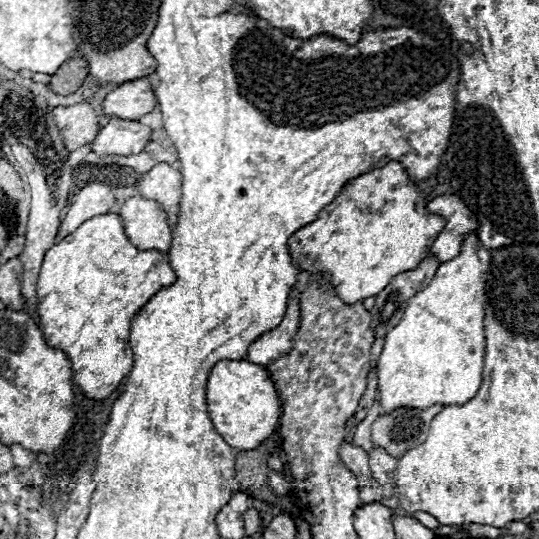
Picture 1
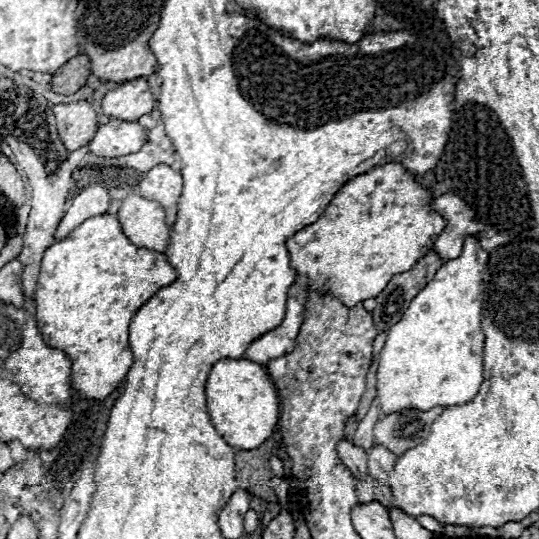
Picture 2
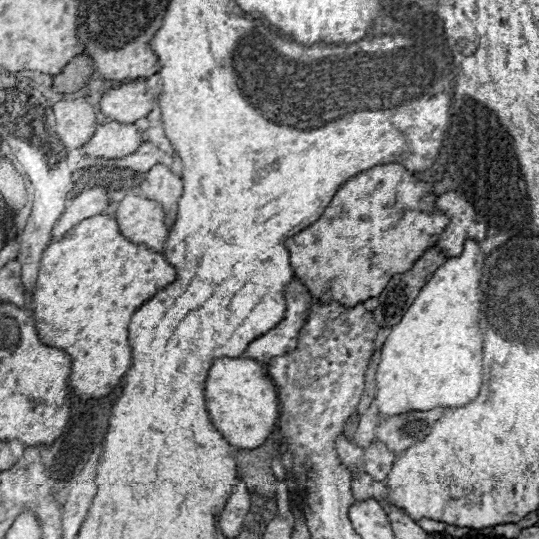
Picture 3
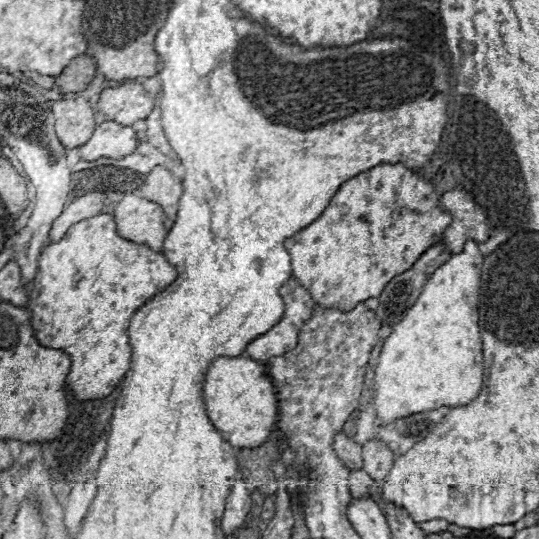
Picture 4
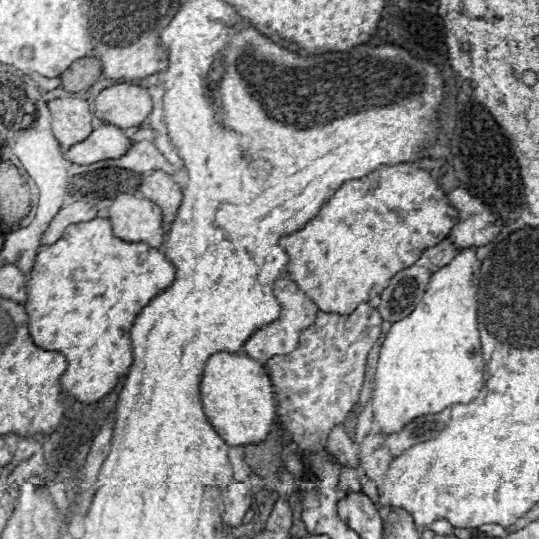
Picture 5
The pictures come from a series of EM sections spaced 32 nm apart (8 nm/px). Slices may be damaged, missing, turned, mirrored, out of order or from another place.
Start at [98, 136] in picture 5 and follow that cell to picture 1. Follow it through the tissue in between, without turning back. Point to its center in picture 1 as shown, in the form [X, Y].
[122, 137]

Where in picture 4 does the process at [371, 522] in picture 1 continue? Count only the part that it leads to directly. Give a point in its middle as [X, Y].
[364, 515]

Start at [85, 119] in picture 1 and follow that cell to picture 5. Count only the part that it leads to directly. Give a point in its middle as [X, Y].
[72, 121]

